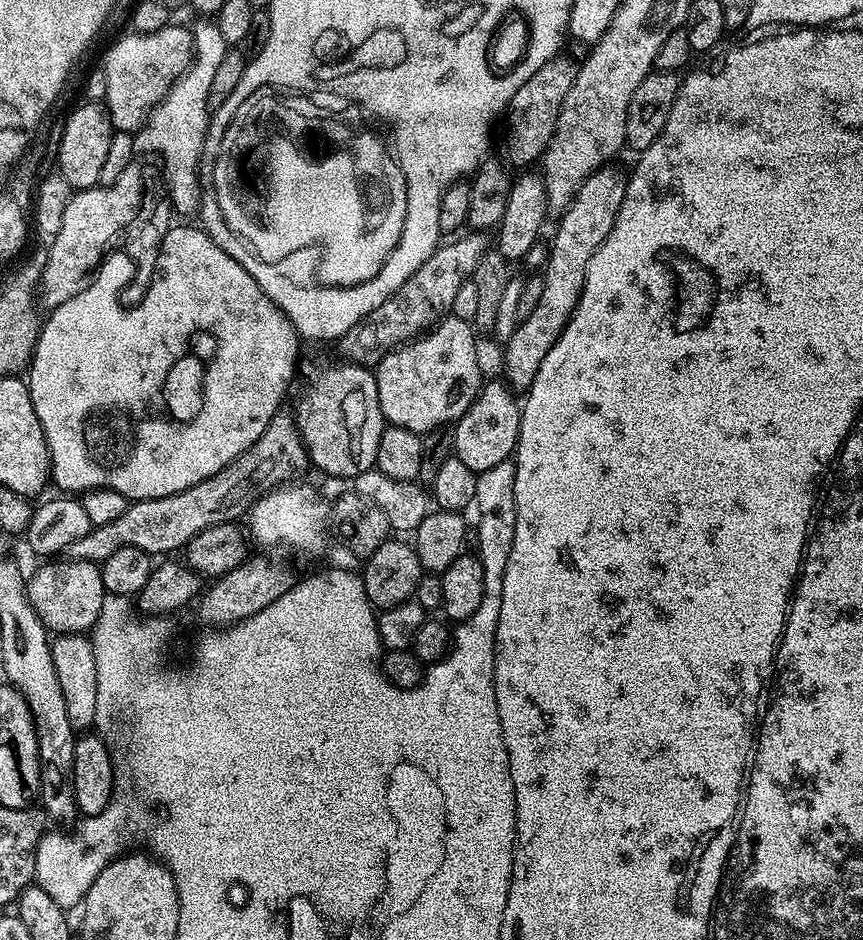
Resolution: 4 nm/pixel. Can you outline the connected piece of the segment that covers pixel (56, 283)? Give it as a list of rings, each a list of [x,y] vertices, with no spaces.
[[[133,162],[113,184],[73,191],[66,214],[62,214],[62,230],[50,242],[46,266],[40,275],[39,307],[41,304],[44,310],[51,310],[62,306],[62,302],[70,302],[110,252],[125,252],[130,259],[136,256],[132,266],[140,264],[140,292],[146,295],[144,280],[152,280],[148,272],[156,273],[162,238],[172,226],[170,218],[172,207],[165,181],[148,164]]]

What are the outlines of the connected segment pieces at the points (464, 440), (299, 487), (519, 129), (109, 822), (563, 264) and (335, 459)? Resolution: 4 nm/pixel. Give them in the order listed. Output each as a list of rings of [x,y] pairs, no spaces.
[[[503,379],[500,380],[492,380],[489,384],[487,381],[466,410],[466,414],[462,414],[454,424],[454,455],[477,474],[509,459],[515,453],[520,437],[521,401],[516,401],[517,393]]]
[[[289,482],[265,492],[247,513],[248,528],[260,544],[285,544],[304,556],[320,556],[324,552],[324,531],[330,528],[330,504],[308,484]]]
[[[560,62],[547,64],[543,70],[534,76],[530,82],[512,96],[512,102],[506,109],[508,120],[508,160],[513,169],[524,170],[541,159],[548,149],[548,144],[558,126],[559,112],[562,110],[563,100],[567,96],[573,83],[573,73],[567,72]]]
[[[116,798],[102,814],[83,817],[73,832],[45,831],[36,846],[36,885],[46,890],[46,894],[50,894],[60,908],[72,910],[75,904],[77,907],[90,890],[94,878],[102,874],[111,860],[121,855],[118,846],[126,846],[124,816],[131,812],[130,805]]]
[[[605,166],[590,174],[559,217],[560,225],[552,236],[552,249],[548,252],[548,265],[542,269],[542,298],[538,298],[538,306],[534,306],[534,310],[517,323],[514,334],[503,345],[503,375],[513,389],[531,388],[546,354],[550,354],[558,342],[578,306],[590,258],[594,258],[618,218],[622,198],[626,198],[629,177],[626,172],[624,176],[622,169],[612,167]]]
[[[355,362],[344,363],[348,364],[332,364],[329,368],[322,369],[309,382],[308,389],[301,394],[300,401],[296,404],[294,419],[313,469],[321,468],[328,476],[355,478],[374,467],[378,454],[378,438],[382,438],[386,421],[378,402],[375,371],[371,367]]]

